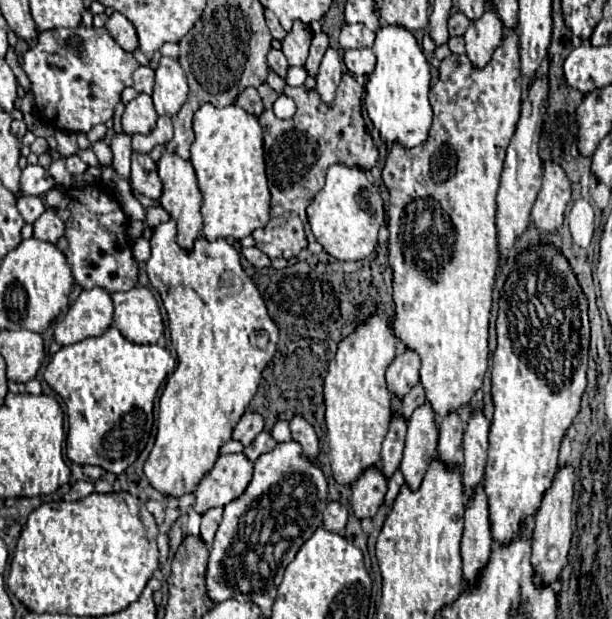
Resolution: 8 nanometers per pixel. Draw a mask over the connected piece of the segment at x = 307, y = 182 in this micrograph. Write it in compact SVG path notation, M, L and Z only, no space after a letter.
M349 73L343 75L337 89L335 107L331 109L319 103L319 95L315 95L315 91L307 91L305 87L295 89L287 85L285 95L297 103L297 111L291 119L275 117L273 103L279 95L273 93L267 83L263 83L257 91L265 103L265 111L259 121L265 131L265 163L271 189L271 221L267 227L253 231L253 239L255 247L267 253L271 259L291 259L307 247L307 239L303 233L303 225L307 221L305 209L323 187L327 167L331 167L333 163L347 163L351 167L371 169L377 163L379 153L373 145L371 135L365 129L365 121L361 115L363 87Z

